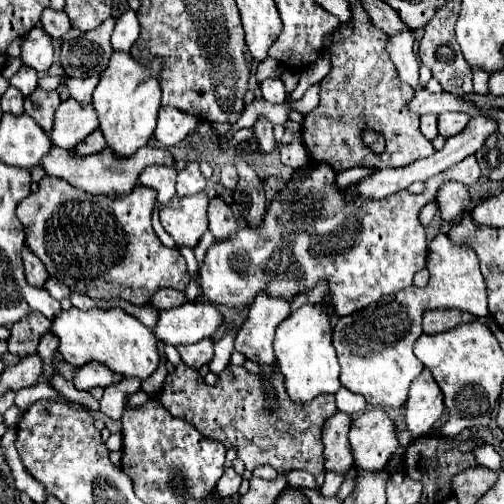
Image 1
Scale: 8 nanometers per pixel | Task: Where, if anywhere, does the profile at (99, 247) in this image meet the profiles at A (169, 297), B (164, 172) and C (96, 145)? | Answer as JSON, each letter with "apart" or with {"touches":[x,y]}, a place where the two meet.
{"A":{"touches":[161,288]},"B":{"touches":[150,188]},"C":"apart"}

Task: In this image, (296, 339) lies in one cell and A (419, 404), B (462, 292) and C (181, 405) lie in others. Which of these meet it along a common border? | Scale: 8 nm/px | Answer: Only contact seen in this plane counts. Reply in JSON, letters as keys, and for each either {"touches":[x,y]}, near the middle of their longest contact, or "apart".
{"A":"apart","B":{"touches":[336,358]},"C":{"touches":[289,396]}}

